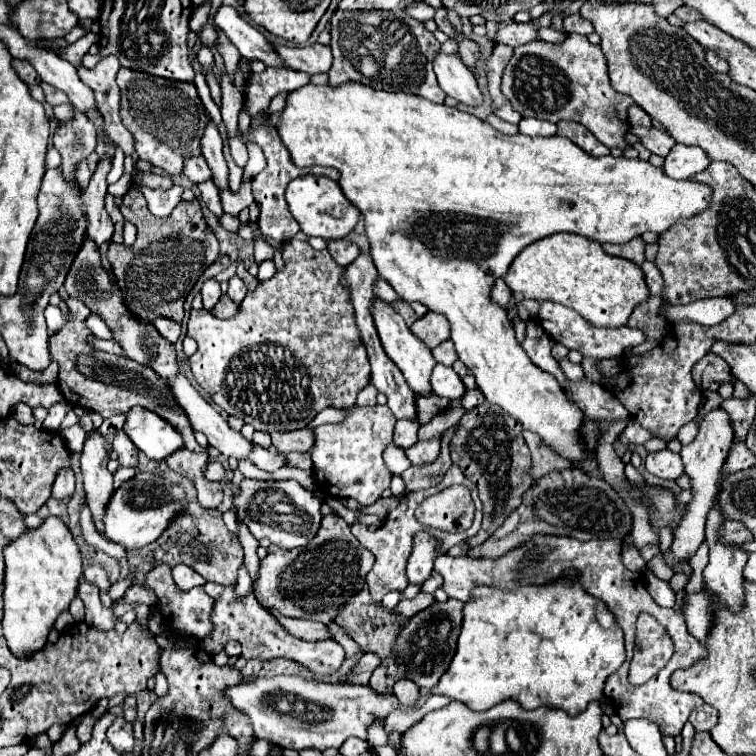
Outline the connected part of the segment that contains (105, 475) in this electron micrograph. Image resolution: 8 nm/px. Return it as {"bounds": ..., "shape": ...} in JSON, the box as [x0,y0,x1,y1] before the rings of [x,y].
{"bounds":[82,431,114,535],"shape":[[[96,431],[88,433],[82,451],[82,473],[84,473],[84,499],[92,513],[96,531],[102,535],[102,517],[106,511],[106,501],[114,495],[112,473],[106,469],[108,463],[108,443]]]}

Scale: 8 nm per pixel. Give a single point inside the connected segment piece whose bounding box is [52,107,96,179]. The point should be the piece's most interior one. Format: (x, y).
(75, 139)

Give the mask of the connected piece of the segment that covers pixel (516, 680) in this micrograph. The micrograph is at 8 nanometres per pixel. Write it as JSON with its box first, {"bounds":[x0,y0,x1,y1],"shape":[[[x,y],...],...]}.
{"bounds":[420,575,626,715],"shape":[[[566,575],[564,579],[560,579],[558,583],[550,583],[550,585],[526,585],[526,587],[520,587],[518,591],[514,593],[504,593],[502,589],[494,589],[494,587],[476,587],[474,589],[474,601],[466,603],[464,607],[464,623],[462,623],[462,631],[460,631],[460,637],[458,637],[458,649],[456,649],[456,655],[448,667],[448,671],[440,677],[438,685],[434,689],[427,690],[425,688],[420,688],[421,695],[427,695],[432,693],[432,695],[446,695],[450,697],[452,701],[460,701],[464,705],[468,705],[470,709],[474,711],[486,711],[502,701],[516,701],[522,709],[536,709],[536,707],[556,707],[556,709],[564,709],[568,715],[578,715],[586,709],[586,705],[590,701],[600,701],[602,699],[602,693],[604,693],[604,683],[606,683],[606,677],[610,677],[612,673],[616,673],[620,669],[620,665],[624,663],[626,655],[624,655],[624,635],[622,635],[622,629],[614,623],[614,617],[608,613],[606,605],[588,595],[580,583],[576,581],[576,577]]]}

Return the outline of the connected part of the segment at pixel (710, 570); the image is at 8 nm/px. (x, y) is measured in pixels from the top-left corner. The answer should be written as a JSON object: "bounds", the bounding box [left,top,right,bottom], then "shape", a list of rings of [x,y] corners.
{"bounds":[704,505,748,611],"shape":[[[714,505],[712,511],[708,513],[708,521],[706,521],[706,541],[710,545],[710,561],[704,567],[704,587],[708,587],[714,595],[718,595],[730,611],[740,611],[742,605],[744,605],[744,577],[742,577],[742,569],[744,569],[746,559],[748,559],[748,553],[744,553],[736,545],[722,545],[722,543],[718,543],[718,537],[720,537],[718,531],[720,531],[720,525],[724,521],[726,519],[720,513],[720,507]]]}

